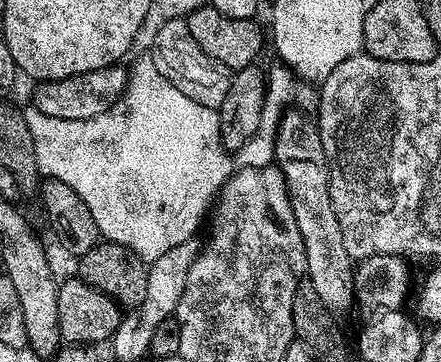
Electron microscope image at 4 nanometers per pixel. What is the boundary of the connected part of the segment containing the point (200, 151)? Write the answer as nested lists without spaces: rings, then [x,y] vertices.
[[[153,59],[138,60],[128,72],[126,89],[104,114],[87,120],[61,120],[40,114],[33,106],[24,112],[36,150],[36,162],[43,177],[64,182],[84,198],[84,206],[96,218],[98,235],[103,241],[119,244],[141,260],[151,262],[186,240],[195,239],[202,215],[207,215],[222,185],[236,171],[231,153],[222,145],[217,111],[192,102],[160,70]]]

